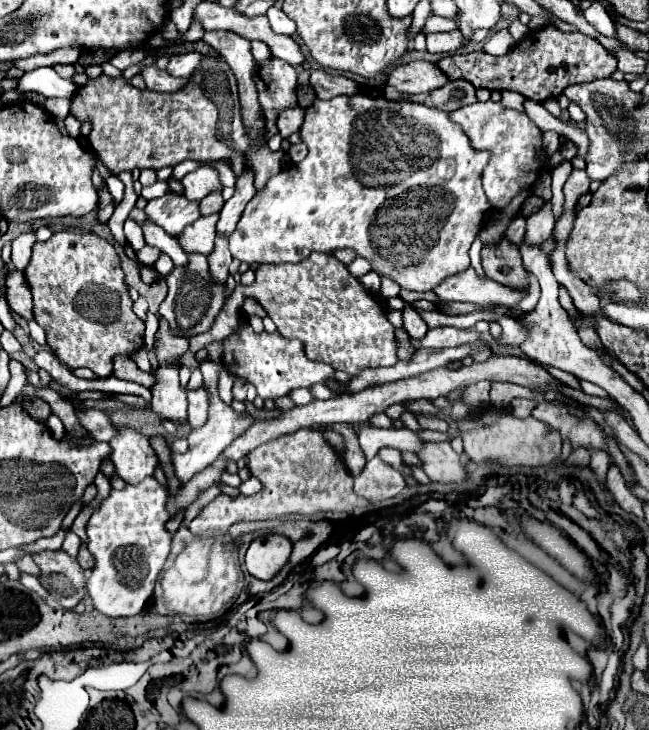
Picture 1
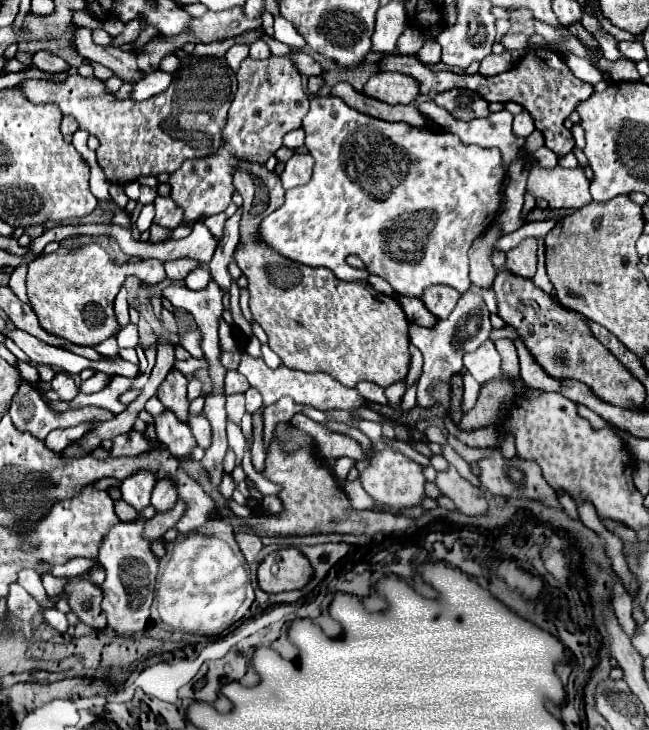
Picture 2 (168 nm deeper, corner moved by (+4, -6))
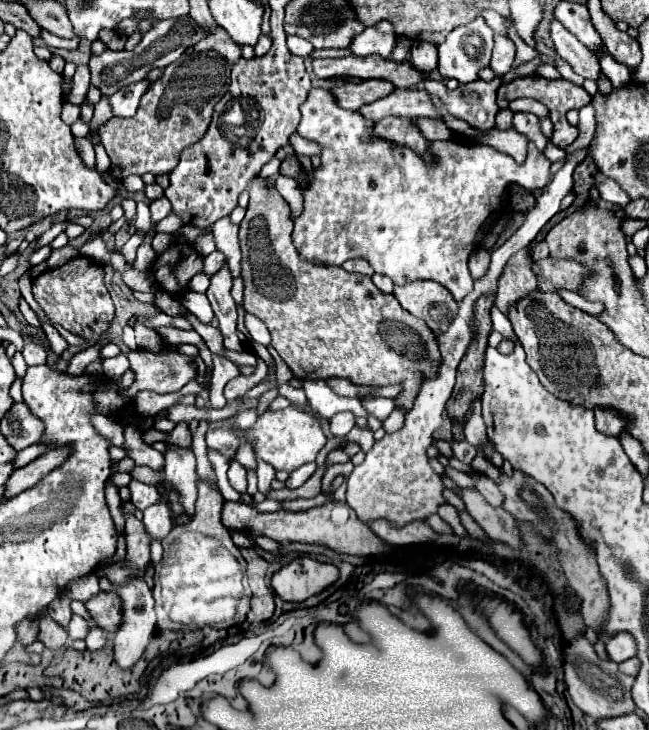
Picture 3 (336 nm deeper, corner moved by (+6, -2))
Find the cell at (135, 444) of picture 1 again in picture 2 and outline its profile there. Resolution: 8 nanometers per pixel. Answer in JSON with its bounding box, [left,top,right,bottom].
[120,471,156,509]

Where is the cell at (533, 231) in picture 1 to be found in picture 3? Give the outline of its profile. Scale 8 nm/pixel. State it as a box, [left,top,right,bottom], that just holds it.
[496,247,538,313]

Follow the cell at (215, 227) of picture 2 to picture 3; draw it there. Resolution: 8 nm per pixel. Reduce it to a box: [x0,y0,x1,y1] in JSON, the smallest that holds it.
[210,217,240,277]

